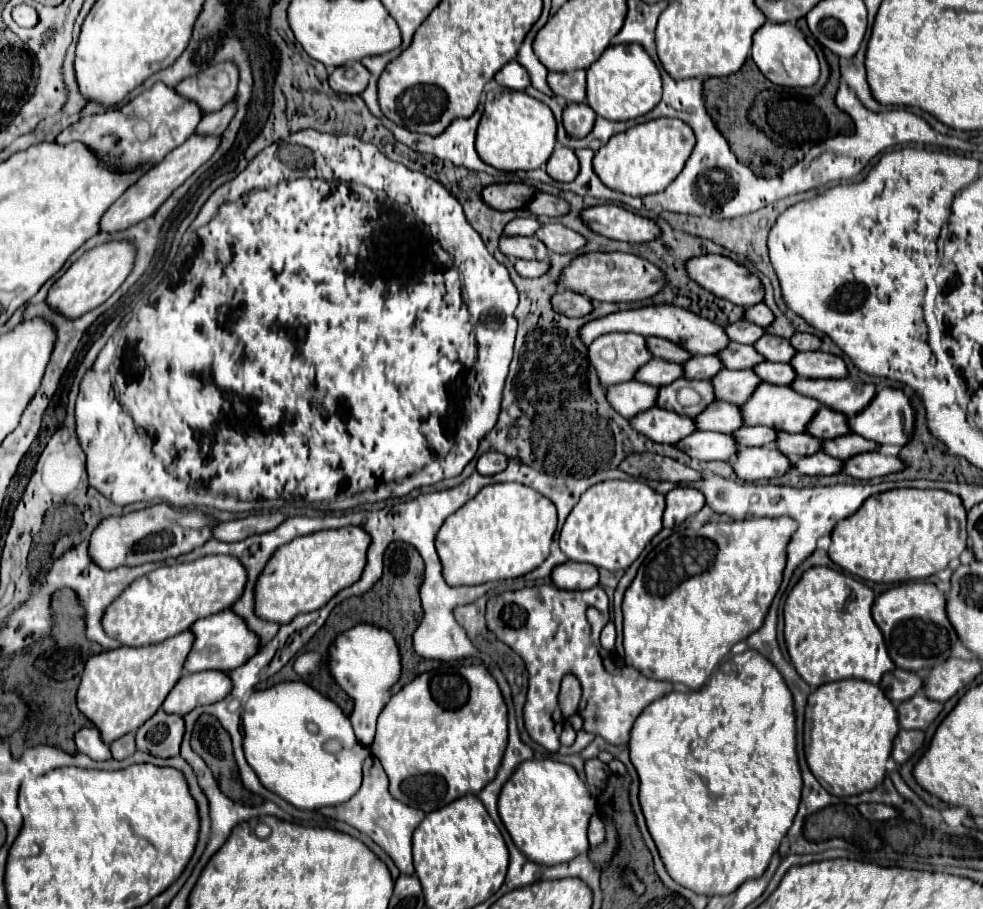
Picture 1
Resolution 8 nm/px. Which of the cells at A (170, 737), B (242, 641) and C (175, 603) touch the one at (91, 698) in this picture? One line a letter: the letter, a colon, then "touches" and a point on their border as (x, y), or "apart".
A: touches (147, 718)
B: touches (190, 649)
C: touches (155, 642)

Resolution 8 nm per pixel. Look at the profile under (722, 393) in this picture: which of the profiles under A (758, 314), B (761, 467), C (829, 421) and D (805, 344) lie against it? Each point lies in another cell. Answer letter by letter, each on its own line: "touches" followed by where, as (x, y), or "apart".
A: apart
B: apart
C: apart
D: apart

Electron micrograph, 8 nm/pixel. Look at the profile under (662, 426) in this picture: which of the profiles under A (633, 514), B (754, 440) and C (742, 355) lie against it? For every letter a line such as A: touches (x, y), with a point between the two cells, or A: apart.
A: apart
B: apart
C: apart

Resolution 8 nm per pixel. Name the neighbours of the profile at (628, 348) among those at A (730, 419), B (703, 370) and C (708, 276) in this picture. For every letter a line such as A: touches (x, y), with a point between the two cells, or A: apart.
A: apart
B: apart
C: apart

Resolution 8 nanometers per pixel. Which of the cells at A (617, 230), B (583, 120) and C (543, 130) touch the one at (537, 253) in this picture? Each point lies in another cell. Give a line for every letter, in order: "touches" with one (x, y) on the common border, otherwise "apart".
A: apart
B: apart
C: apart

